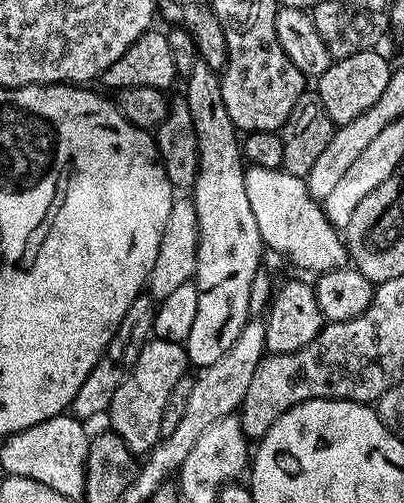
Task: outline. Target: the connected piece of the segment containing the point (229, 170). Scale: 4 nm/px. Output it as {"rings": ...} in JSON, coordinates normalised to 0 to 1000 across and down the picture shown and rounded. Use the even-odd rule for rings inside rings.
{"rings":[[[485,119],[478,141],[458,149],[463,161],[463,211],[468,229],[478,229],[478,260],[488,260],[488,308],[493,338],[483,358],[483,374],[470,378],[473,402],[488,419],[488,451],[493,481],[488,483],[488,523],[478,565],[488,571],[488,628],[478,634],[478,650],[458,680],[463,714],[485,736],[517,732],[577,682],[587,682],[587,666],[609,650],[621,622],[616,618],[619,571],[626,551],[653,525],[656,489],[646,475],[646,459],[636,459],[636,433],[616,412],[616,388],[606,388],[606,314],[597,294],[597,272],[587,262],[577,237],[567,237],[567,221],[557,221],[557,197],[547,197],[545,147],[520,137],[502,121]]]}

